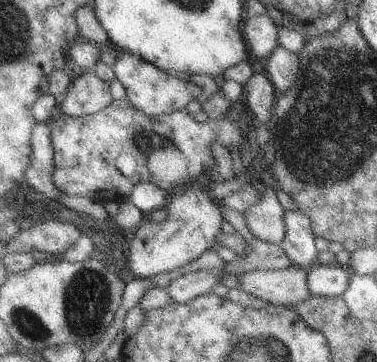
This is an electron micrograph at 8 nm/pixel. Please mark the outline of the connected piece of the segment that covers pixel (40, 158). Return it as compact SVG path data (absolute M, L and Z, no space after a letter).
M50 122L36 123L31 135L31 145L32 163L24 173L24 180L34 191L48 199L58 201L59 196L66 193L60 191L52 181L55 164Z

